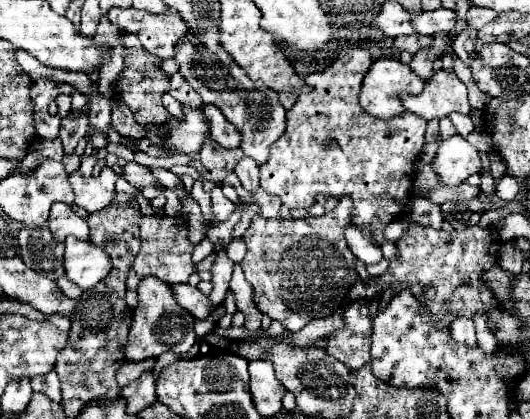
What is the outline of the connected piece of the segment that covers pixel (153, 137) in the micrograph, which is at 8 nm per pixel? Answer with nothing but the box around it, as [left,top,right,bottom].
[147,107,209,155]

